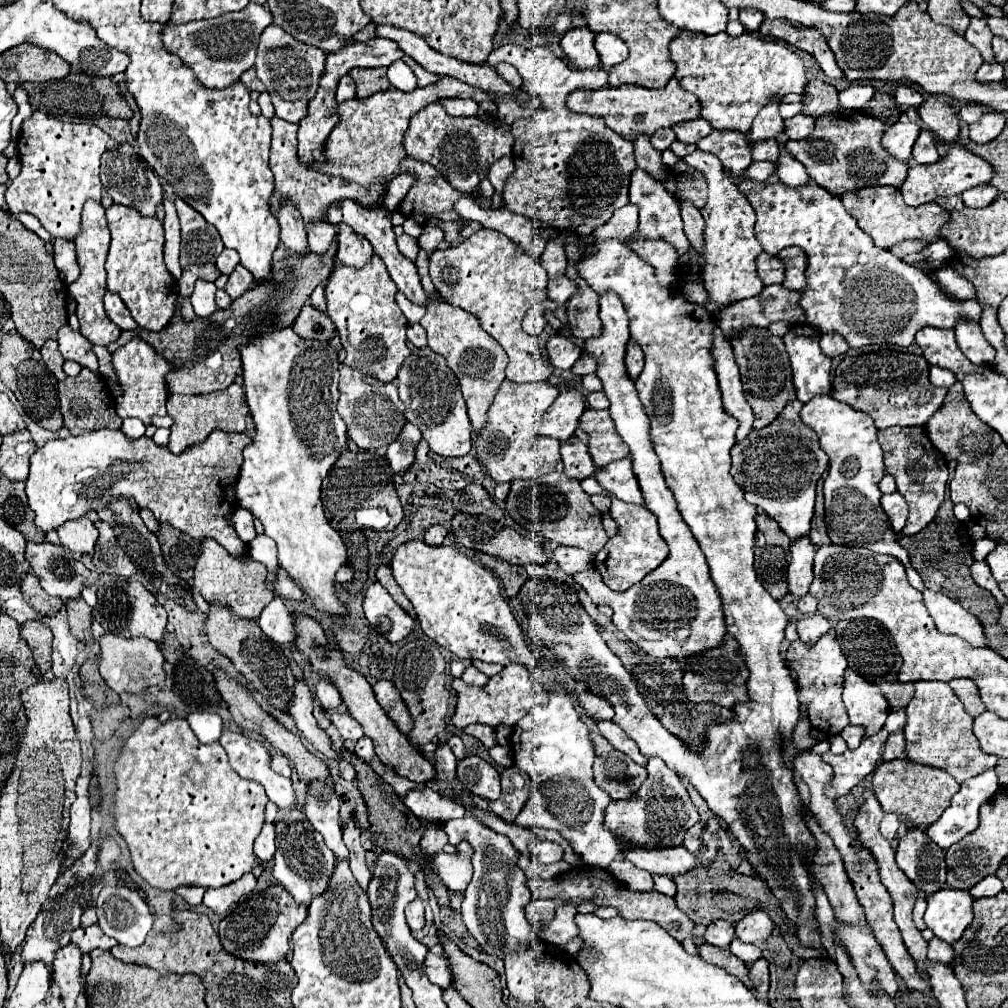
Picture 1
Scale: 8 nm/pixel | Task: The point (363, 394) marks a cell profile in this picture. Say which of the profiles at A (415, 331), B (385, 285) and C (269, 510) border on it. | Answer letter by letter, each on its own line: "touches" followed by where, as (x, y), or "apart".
A: apart
B: touches (366, 374)
C: touches (337, 401)

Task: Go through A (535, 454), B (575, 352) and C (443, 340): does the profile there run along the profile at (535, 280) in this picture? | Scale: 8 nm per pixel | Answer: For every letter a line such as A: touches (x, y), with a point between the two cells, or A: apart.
A: touches (524, 383)
B: touches (549, 363)
C: touches (470, 313)

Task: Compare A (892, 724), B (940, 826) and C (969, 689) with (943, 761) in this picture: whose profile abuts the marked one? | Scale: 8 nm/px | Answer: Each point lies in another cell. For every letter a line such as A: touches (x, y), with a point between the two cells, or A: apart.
A: touches (906, 719)
B: touches (976, 774)
C: touches (960, 700)

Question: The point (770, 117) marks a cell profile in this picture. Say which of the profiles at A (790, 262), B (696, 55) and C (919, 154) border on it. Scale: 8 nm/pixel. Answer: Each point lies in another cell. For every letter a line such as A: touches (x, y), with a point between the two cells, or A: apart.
A: apart
B: touches (761, 109)
C: apart

